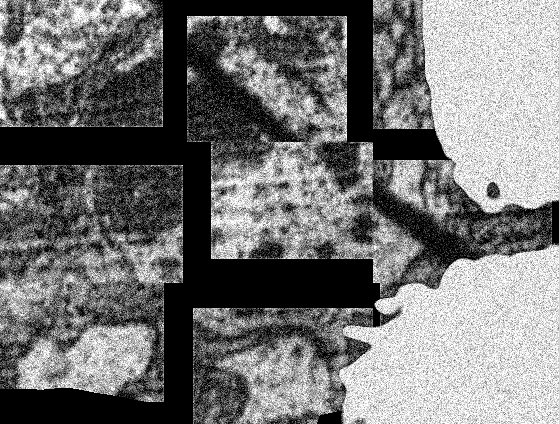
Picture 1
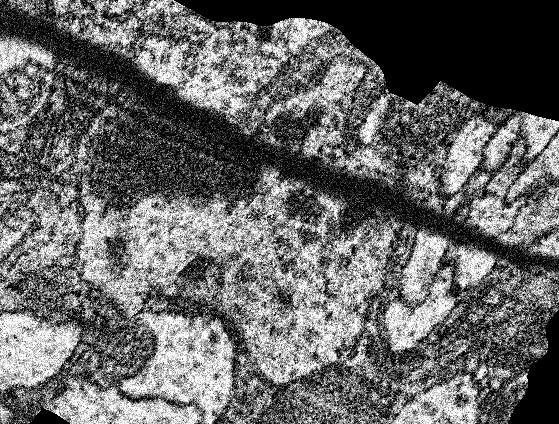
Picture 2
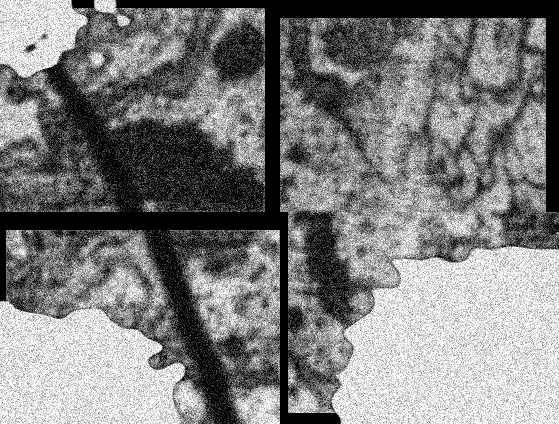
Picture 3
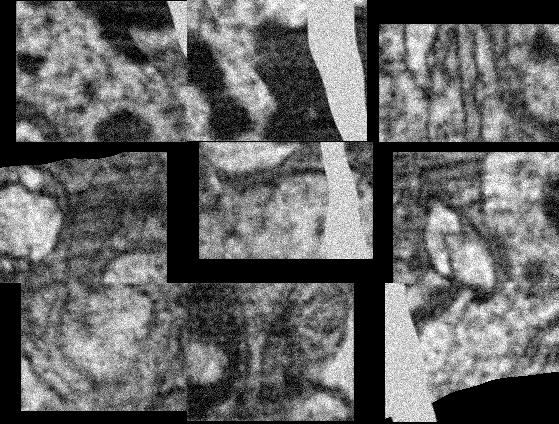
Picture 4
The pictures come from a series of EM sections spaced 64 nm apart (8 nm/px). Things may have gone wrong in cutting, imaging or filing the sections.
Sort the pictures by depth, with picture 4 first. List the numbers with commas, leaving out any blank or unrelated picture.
4, 3, 1, 2

